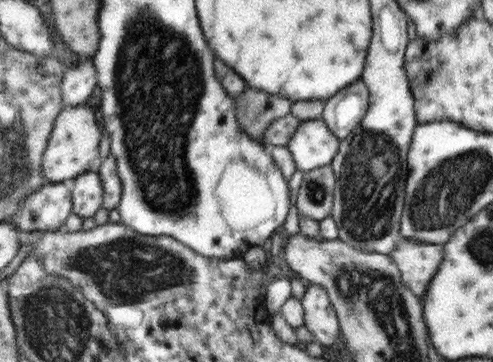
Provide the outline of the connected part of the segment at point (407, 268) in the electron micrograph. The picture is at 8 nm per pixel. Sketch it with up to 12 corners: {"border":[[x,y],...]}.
{"border":[[399,238],[388,255],[401,282],[421,297],[444,246]]}

